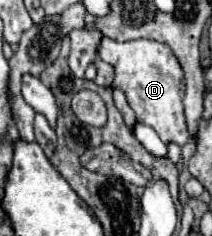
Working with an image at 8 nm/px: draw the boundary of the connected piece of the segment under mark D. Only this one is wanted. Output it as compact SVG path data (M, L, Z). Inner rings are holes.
M105 36L99 46L99 58L115 68L115 80L111 86L125 92L127 102L137 116L137 122L151 126L165 144L175 142L179 146L185 146L185 142L189 140L183 116L185 80L183 68L179 66L179 60L177 56L173 56L171 48L145 38L117 42Z

